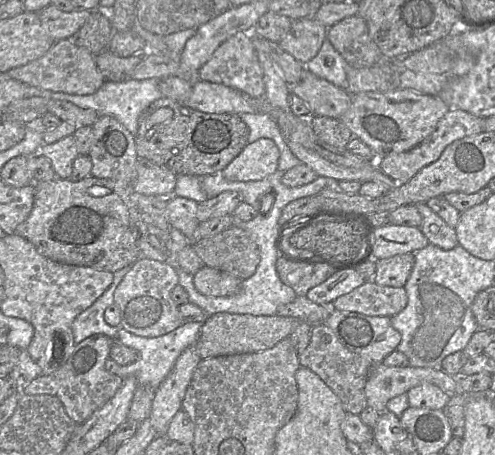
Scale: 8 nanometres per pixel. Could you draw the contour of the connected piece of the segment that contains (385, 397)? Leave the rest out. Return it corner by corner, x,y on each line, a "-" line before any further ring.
378,363
373,366
365,385
367,405
379,412
386,410
387,403
394,397
422,383
431,383
446,393
456,393
457,377
442,369
423,367
396,367

